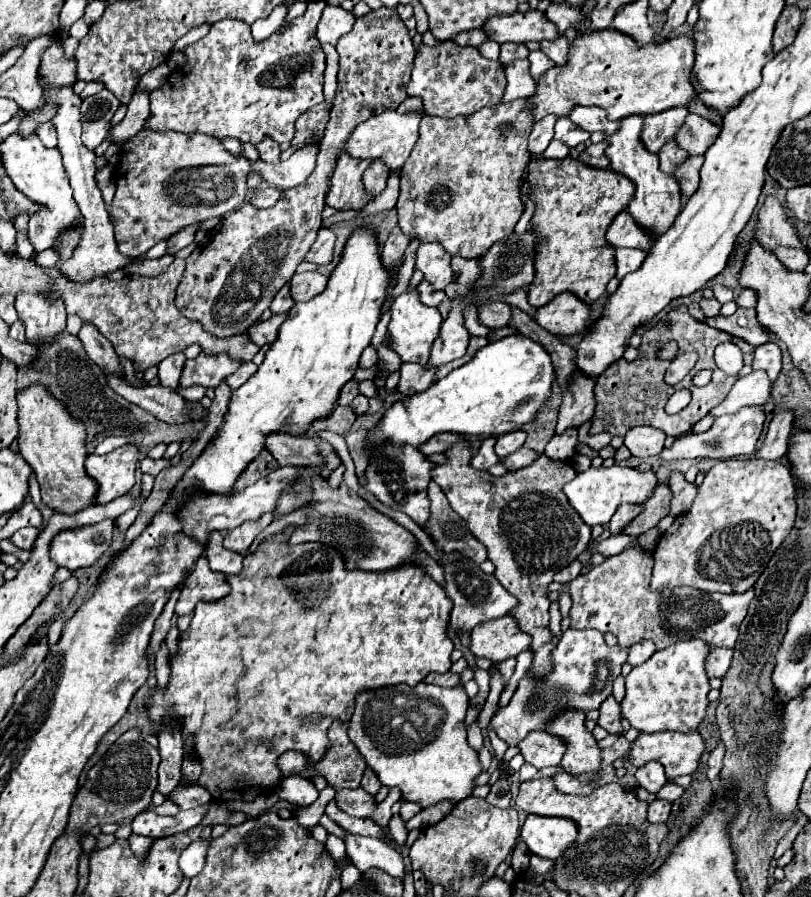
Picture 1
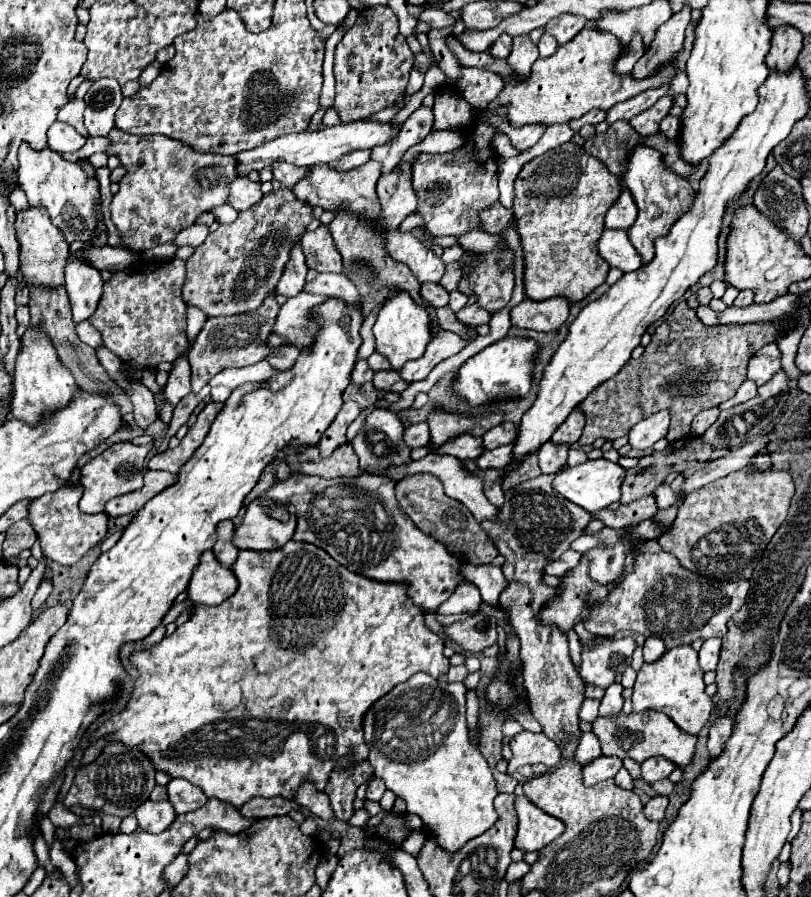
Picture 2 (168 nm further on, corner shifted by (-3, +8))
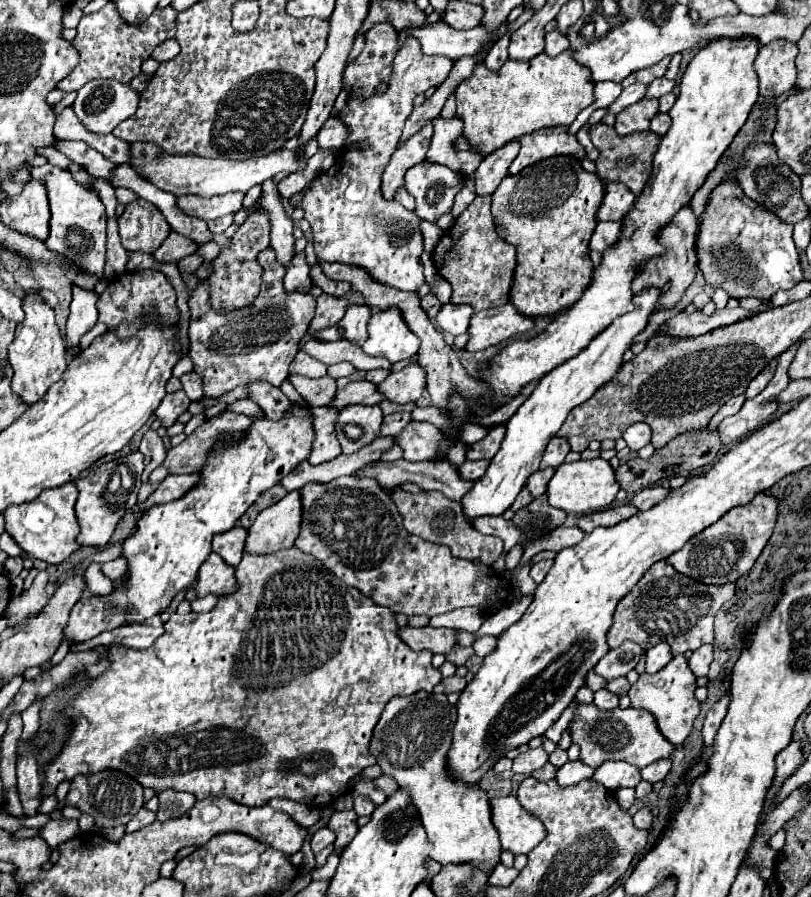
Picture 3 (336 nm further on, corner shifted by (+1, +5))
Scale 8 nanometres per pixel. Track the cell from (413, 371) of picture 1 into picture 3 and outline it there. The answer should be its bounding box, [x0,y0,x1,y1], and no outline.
[328,381,380,409]

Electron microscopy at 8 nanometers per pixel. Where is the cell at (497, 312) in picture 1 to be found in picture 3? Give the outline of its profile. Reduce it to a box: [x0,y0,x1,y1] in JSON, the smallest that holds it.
[436,303,474,335]

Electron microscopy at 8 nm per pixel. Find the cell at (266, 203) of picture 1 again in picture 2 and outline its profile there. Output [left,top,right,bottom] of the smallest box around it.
[228,178,262,210]

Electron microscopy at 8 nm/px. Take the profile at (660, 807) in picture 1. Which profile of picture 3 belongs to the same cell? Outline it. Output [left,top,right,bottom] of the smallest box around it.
[634,807,654,829]

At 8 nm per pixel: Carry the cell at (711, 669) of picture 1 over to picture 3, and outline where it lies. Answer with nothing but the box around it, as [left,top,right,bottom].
[688,645,712,677]

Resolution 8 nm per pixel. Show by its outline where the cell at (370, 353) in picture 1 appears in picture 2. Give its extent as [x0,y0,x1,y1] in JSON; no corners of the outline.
[352,358,374,386]

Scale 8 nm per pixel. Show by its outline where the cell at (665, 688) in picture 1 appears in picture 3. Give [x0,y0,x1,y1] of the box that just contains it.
[628,655,700,745]

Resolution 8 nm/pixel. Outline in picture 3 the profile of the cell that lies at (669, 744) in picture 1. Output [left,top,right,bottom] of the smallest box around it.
[568,703,674,767]

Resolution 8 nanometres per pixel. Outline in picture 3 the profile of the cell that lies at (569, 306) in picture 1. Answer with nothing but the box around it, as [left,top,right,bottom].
[466,303,534,351]

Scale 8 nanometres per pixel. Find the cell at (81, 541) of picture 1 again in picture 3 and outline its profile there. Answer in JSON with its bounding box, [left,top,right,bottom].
[2,483,80,563]

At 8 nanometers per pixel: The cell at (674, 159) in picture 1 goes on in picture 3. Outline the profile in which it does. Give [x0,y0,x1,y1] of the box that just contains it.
[650,113,670,137]

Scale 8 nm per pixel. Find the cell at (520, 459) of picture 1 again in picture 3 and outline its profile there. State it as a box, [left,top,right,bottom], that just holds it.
[456,461,488,481]

